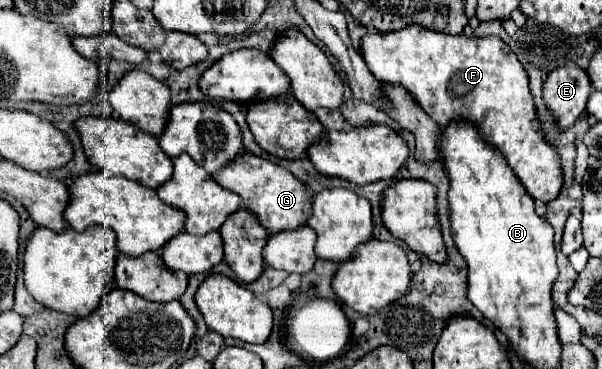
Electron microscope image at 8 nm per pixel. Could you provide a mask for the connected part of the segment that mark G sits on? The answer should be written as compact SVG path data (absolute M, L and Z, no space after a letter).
M241 152L233 162L229 162L221 172L213 174L215 182L219 182L223 188L233 190L241 196L247 210L251 210L261 226L269 230L269 234L297 230L299 226L305 226L305 218L309 216L309 206L313 196L307 192L305 182L297 180L289 170L255 156L251 152Z

